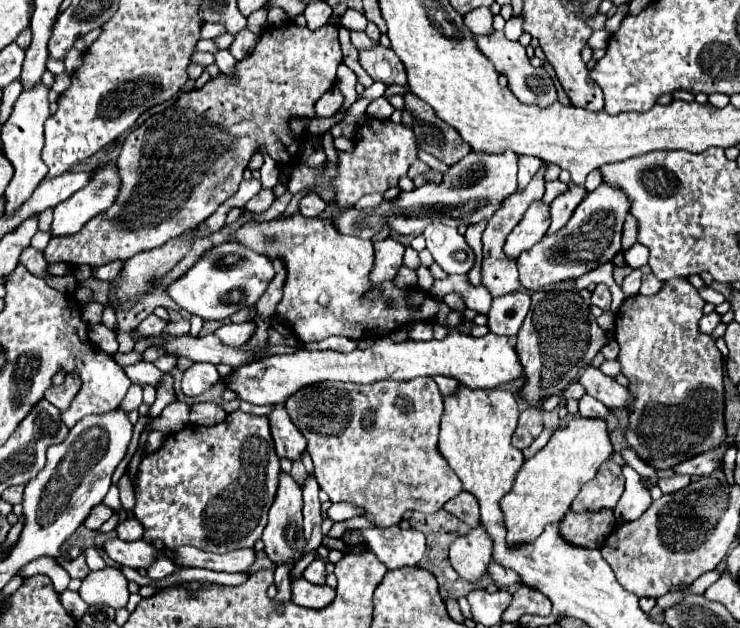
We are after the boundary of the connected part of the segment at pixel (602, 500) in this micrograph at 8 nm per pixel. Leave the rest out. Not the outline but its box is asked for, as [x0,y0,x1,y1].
[571,459,625,509]

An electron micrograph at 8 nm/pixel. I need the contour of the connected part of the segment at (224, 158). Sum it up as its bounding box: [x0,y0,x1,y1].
[45,21,343,267]

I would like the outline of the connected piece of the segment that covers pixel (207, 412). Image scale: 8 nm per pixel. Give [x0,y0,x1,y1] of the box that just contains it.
[189,403,227,425]

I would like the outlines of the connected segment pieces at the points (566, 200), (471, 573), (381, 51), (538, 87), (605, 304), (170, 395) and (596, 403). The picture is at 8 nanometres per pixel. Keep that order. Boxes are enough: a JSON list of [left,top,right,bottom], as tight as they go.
[[547,181,585,235],[449,527,491,581],[359,45,407,85],[475,31,557,107],[591,285,611,309],[149,371,177,417],[579,393,617,431]]

